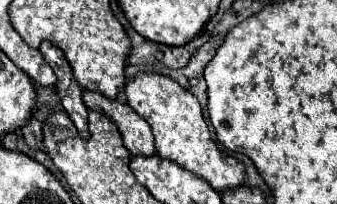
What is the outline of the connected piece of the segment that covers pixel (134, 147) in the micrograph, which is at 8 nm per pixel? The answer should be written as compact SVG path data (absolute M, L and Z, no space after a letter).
M85 91L83 101L89 109L95 109L97 103L97 107L117 125L123 135L123 143L131 151L131 155L155 155L155 139L149 123L141 115L137 115L129 105L105 99L95 91Z

